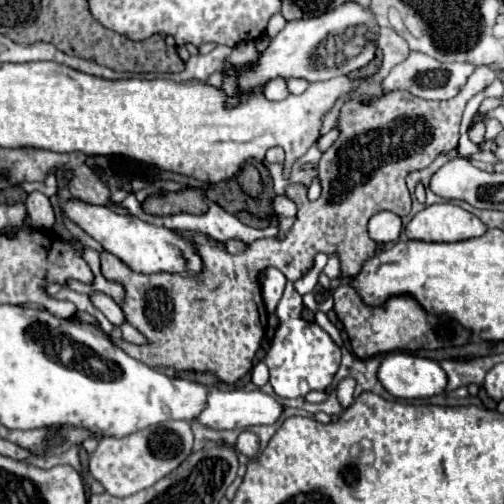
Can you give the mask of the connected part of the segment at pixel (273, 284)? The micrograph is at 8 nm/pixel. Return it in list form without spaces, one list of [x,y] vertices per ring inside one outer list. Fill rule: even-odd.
[[[266,270],[266,306],[272,312],[282,294],[284,294],[284,286],[286,286],[286,276],[280,270]]]

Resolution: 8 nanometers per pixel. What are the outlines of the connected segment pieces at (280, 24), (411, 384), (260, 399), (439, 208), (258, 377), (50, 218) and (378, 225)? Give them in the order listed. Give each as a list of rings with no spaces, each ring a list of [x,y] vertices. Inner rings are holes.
[[[281,14],[273,15],[267,25],[266,34],[273,38],[280,32],[286,24],[286,20],[281,16]]]
[[[406,352],[386,354],[378,378],[392,396],[406,400],[442,394],[448,384],[448,376],[438,362]]]
[[[214,388],[206,396],[204,410],[194,420],[212,430],[236,430],[236,428],[244,430],[244,428],[250,428],[256,424],[274,424],[278,420],[280,412],[282,412],[282,406],[278,406],[276,400],[268,394],[264,394],[262,390],[248,392],[248,390]]]
[[[452,202],[426,206],[418,214],[414,214],[414,218],[404,228],[410,240],[424,242],[470,240],[482,236],[486,230],[488,228],[480,218]]]
[[[258,362],[258,364],[254,366],[252,382],[254,382],[258,388],[262,388],[262,386],[268,382],[268,368],[266,368],[266,364],[264,364],[264,362]]]
[[[42,192],[28,194],[26,208],[28,208],[28,216],[32,220],[32,228],[48,230],[54,226],[54,210],[50,206],[50,200]]]
[[[378,212],[368,224],[370,238],[378,240],[378,242],[394,242],[394,240],[398,240],[400,230],[402,230],[402,222],[392,212]]]

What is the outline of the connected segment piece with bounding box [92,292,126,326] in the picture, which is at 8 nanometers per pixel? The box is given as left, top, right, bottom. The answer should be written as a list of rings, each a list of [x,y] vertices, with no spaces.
[[[92,294],[92,302],[94,302],[94,306],[114,324],[114,326],[120,326],[120,324],[124,324],[126,322],[126,318],[124,318],[124,310],[112,300],[112,298],[108,298],[108,296],[104,296],[104,294]]]

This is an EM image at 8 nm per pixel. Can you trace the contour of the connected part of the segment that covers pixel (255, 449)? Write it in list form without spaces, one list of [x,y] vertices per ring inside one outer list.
[[[246,430],[246,432],[240,432],[236,448],[238,448],[240,454],[248,456],[250,460],[256,460],[258,454],[260,454],[260,440],[258,440],[256,434],[252,434],[252,432]]]

